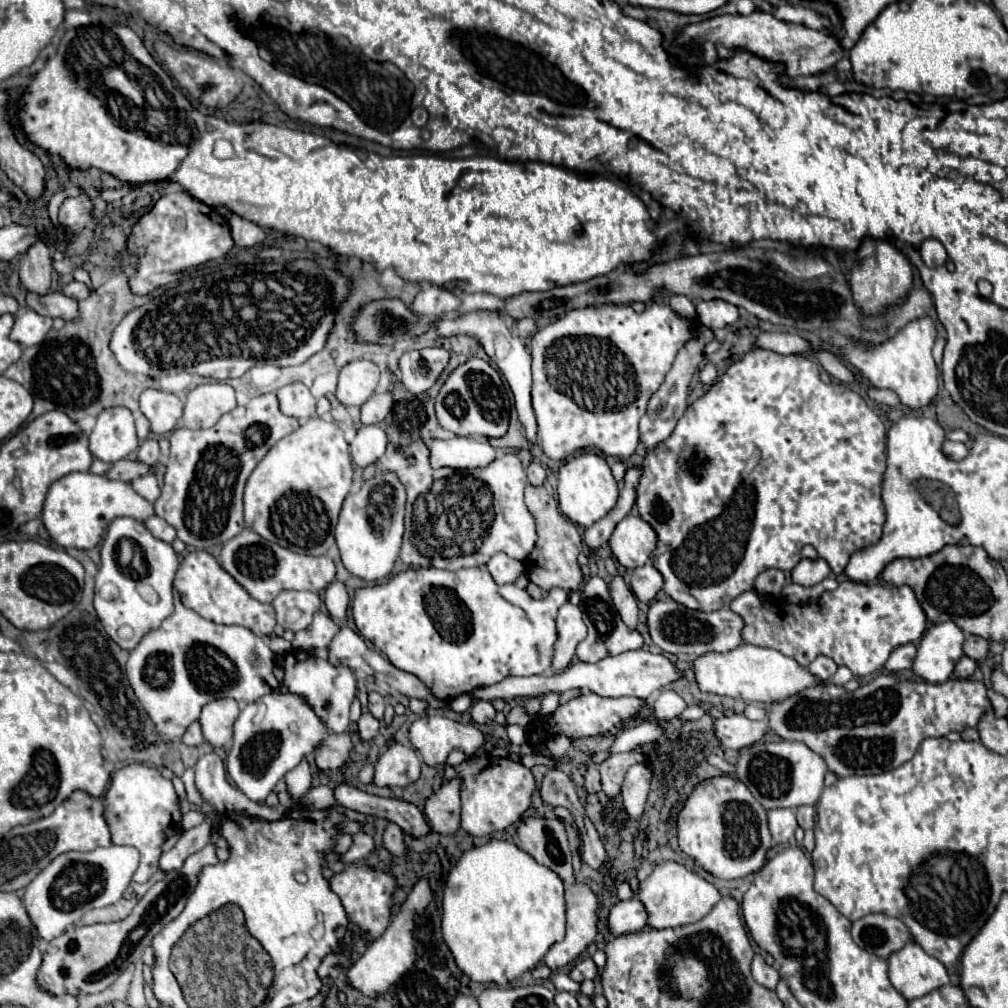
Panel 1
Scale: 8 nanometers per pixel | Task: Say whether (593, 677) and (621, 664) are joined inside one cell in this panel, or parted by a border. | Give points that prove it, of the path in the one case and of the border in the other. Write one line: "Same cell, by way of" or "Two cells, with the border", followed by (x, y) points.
Same cell, by way of (607, 675)

